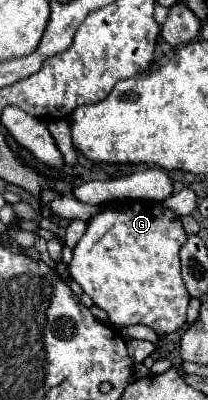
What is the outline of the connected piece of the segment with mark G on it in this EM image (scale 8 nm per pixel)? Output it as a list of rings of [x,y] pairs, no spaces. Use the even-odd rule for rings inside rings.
[[[124,201],[116,211],[104,211],[88,221],[88,229],[74,247],[74,257],[68,265],[72,279],[92,297],[92,301],[108,313],[110,325],[114,329],[124,329],[130,325],[148,325],[158,335],[168,335],[186,323],[188,291],[180,275],[178,251],[186,241],[186,231],[174,211],[160,207],[154,201]]]

